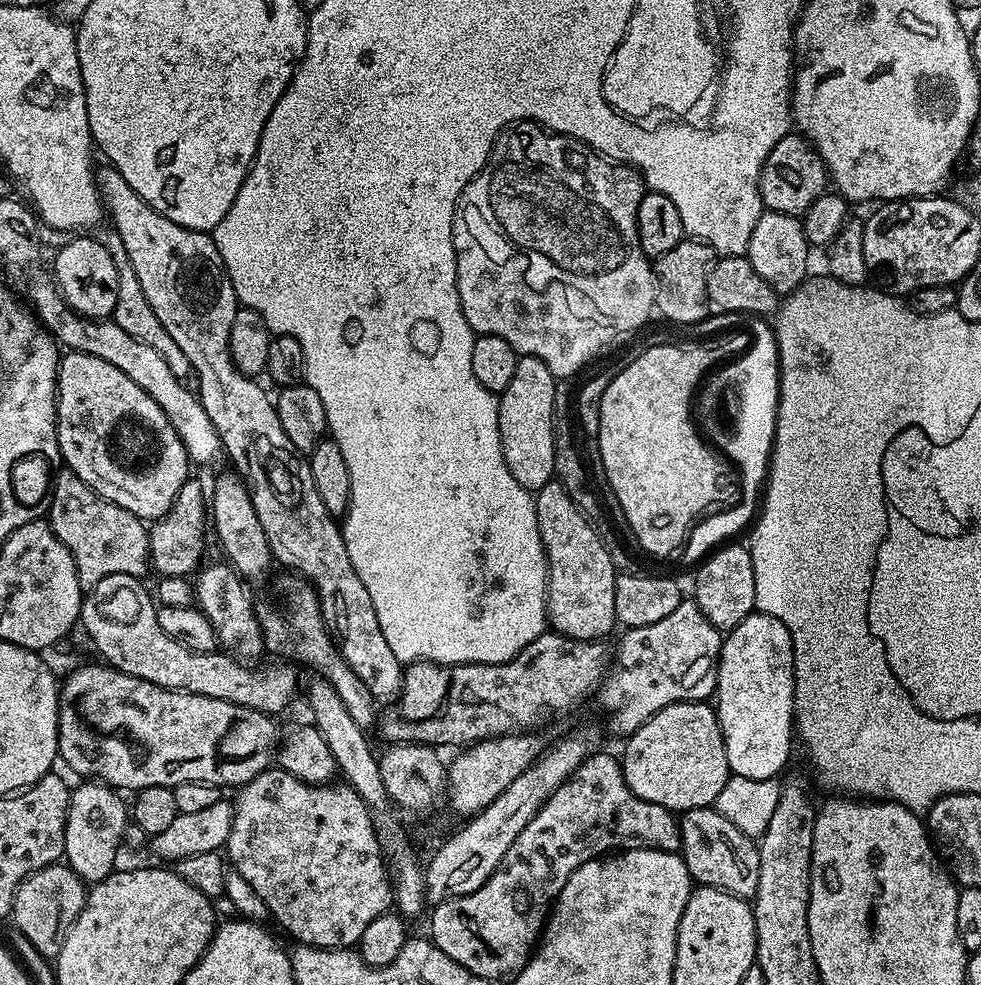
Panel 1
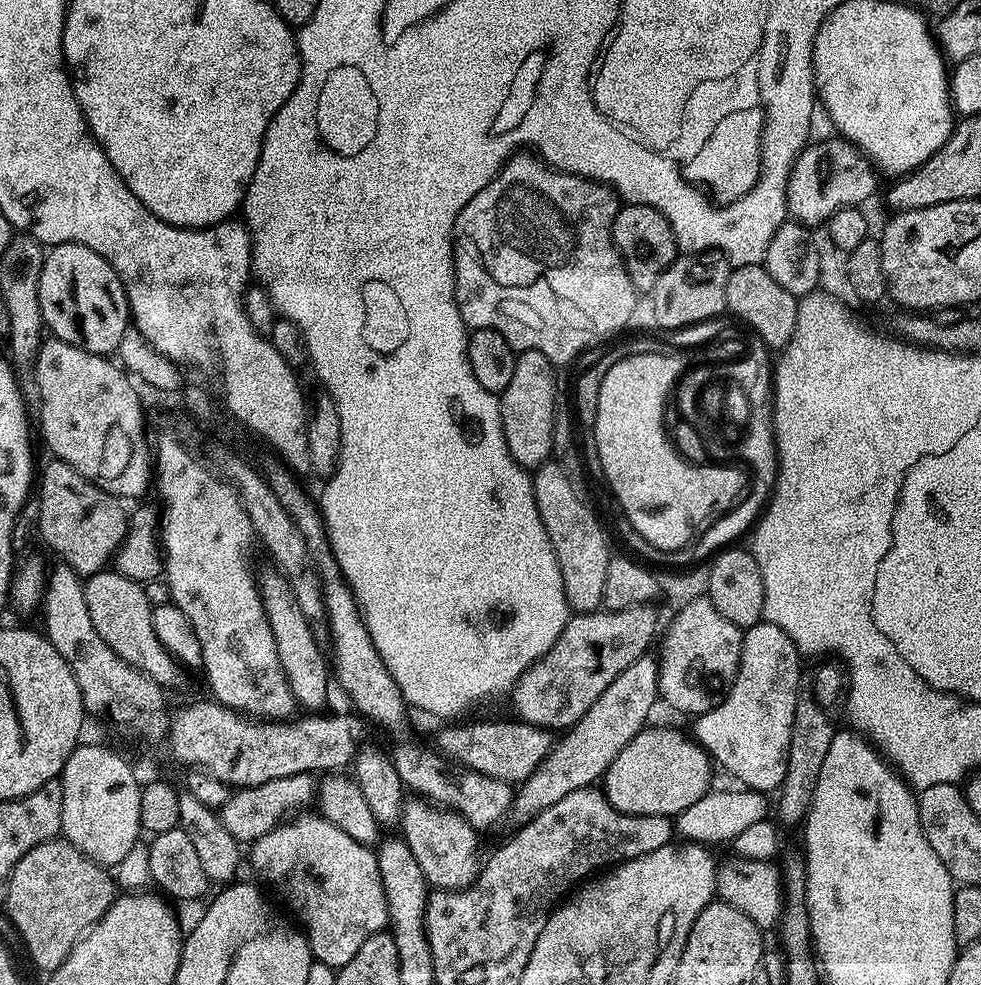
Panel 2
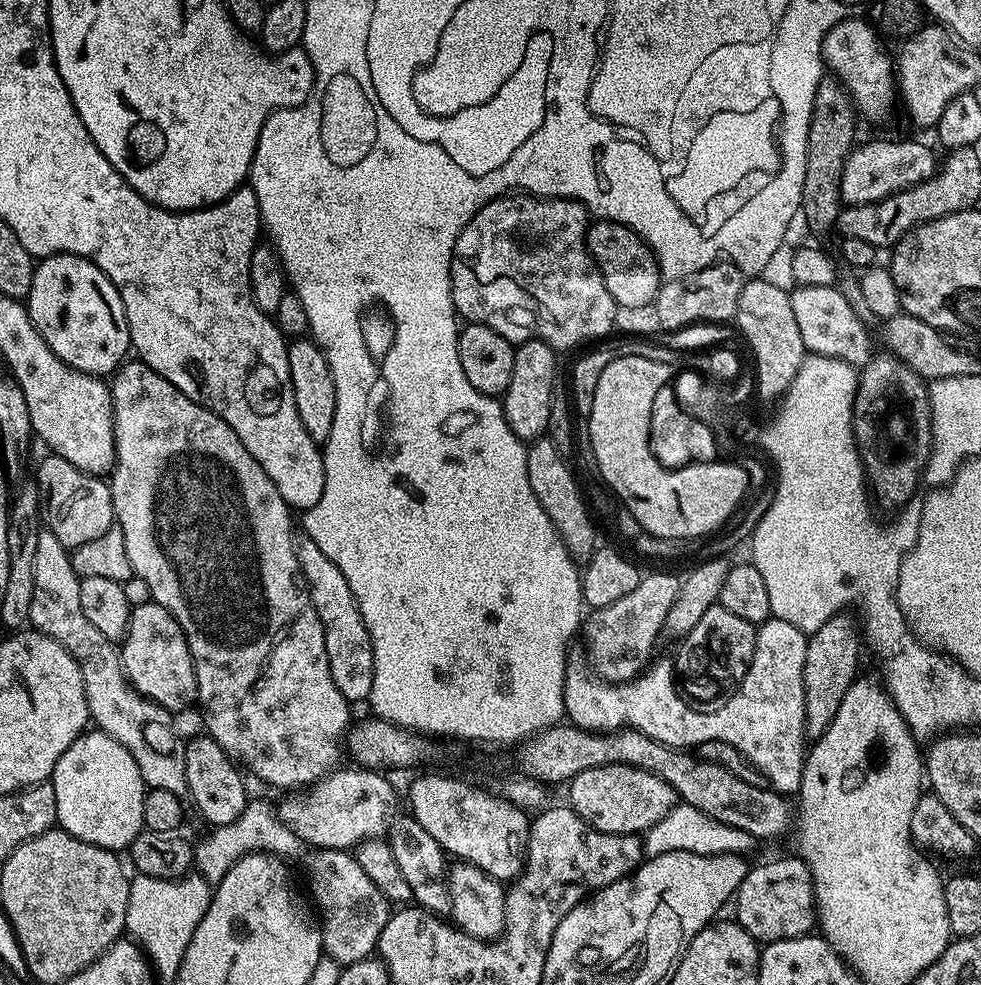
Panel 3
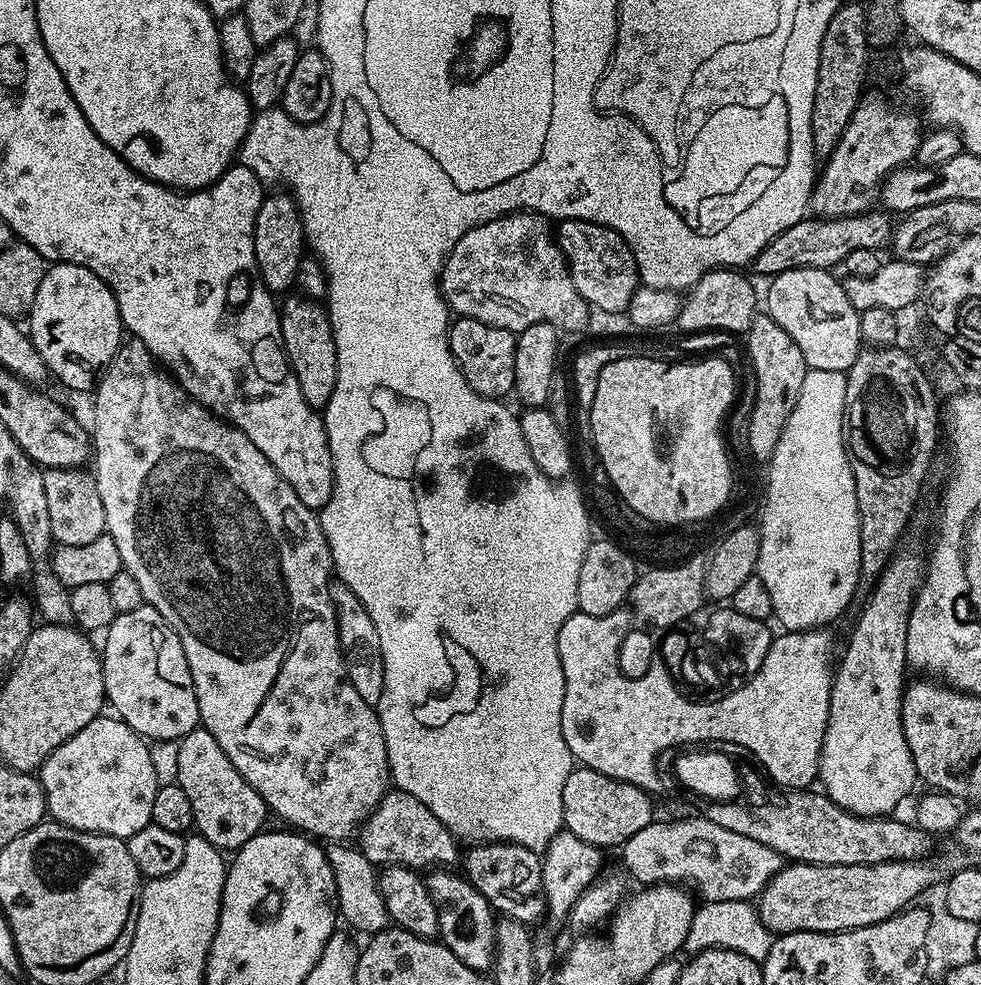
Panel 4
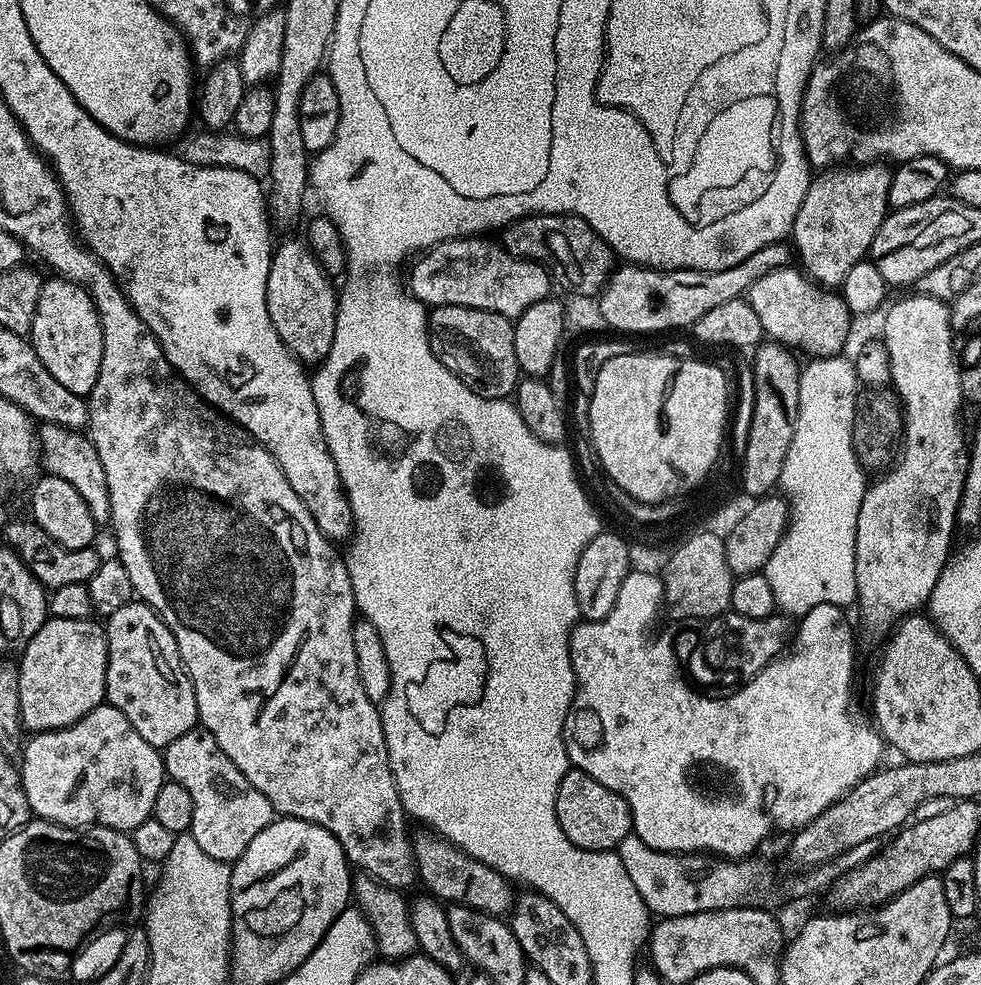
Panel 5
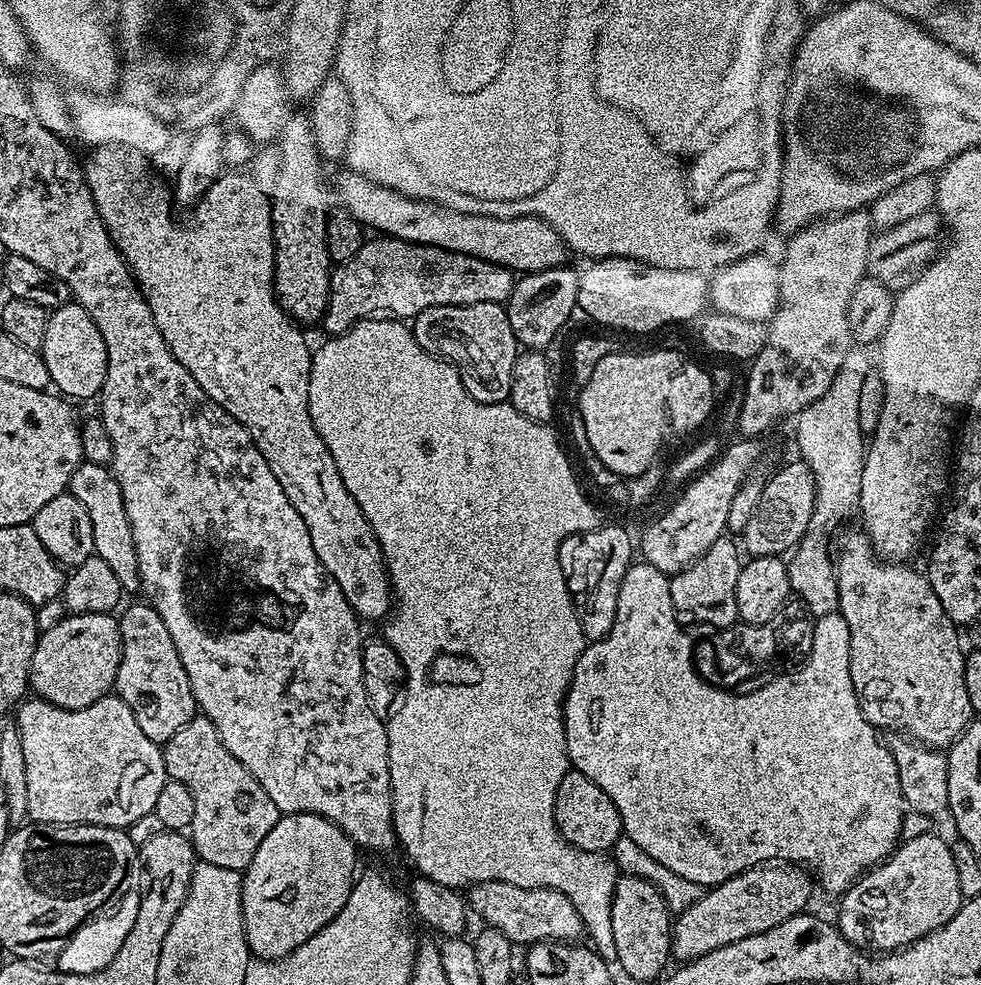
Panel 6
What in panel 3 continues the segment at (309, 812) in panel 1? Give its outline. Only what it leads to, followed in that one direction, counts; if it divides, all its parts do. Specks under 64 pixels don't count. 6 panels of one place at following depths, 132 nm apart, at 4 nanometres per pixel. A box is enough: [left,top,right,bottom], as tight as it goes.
[307,848,390,966]

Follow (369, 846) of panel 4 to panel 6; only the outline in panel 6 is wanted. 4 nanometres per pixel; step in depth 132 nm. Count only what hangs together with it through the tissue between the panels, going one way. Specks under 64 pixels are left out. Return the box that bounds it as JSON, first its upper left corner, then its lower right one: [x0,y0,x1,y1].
[466,880,586,946]

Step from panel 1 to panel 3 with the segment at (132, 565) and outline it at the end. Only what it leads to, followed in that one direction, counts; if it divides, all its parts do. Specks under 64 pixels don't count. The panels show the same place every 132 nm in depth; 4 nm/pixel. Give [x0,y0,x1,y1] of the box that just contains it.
[34,454,116,548]

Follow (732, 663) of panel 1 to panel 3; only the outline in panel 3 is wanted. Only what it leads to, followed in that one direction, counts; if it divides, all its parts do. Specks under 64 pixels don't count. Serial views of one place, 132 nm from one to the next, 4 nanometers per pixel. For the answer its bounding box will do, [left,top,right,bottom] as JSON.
[564,618,808,794]

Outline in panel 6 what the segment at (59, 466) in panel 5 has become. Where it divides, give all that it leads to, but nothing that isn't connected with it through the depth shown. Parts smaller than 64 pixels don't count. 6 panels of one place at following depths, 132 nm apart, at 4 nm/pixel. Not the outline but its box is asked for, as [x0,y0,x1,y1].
[67,462,140,593]

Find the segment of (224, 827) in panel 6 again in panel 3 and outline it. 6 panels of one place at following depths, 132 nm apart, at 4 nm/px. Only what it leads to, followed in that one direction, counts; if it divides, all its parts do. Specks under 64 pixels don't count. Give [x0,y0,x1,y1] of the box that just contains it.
[184,734,250,825]

